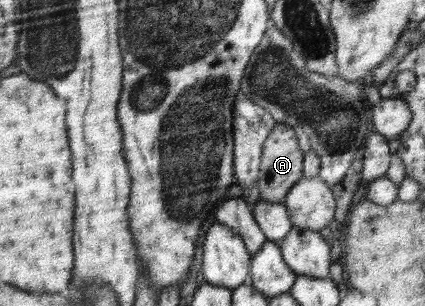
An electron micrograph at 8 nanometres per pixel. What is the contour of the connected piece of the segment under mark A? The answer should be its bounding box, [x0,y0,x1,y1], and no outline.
[257,122,304,204]

